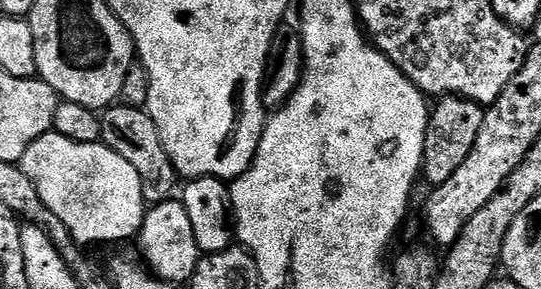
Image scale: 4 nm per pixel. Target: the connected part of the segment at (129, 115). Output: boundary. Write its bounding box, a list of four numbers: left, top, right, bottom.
[100,104,178,203]

